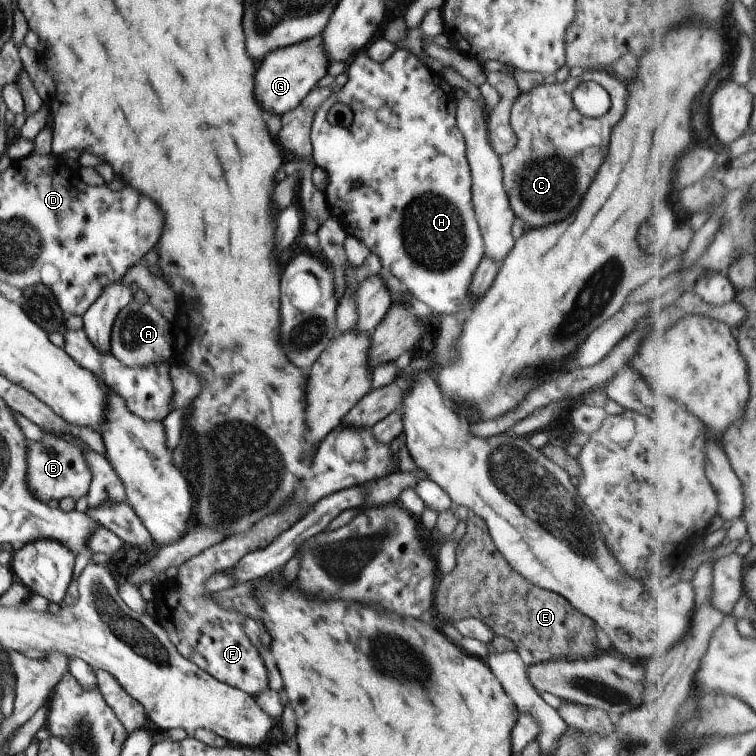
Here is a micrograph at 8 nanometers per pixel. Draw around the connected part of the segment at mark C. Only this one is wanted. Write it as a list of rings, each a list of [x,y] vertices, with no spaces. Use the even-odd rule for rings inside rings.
[[[607,68],[583,71],[581,75],[569,76],[563,82],[546,84],[546,86],[539,85],[528,92],[520,93],[520,96],[516,98],[512,112],[510,112],[510,124],[516,136],[515,145],[508,151],[508,154],[499,155],[499,160],[510,208],[515,216],[523,221],[526,228],[542,228],[542,226],[562,222],[580,206],[590,182],[594,180],[598,168],[608,154],[610,134],[624,114],[626,98],[628,98],[628,86],[625,81],[616,77]],[[592,81],[602,85],[602,88],[609,94],[611,102],[606,114],[594,118],[582,116],[576,110],[571,97],[574,89],[581,82]]]

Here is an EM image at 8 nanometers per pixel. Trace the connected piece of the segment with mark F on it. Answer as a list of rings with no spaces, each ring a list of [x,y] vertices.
[[[338,424],[330,434],[324,438],[320,450],[314,456],[314,462],[310,466],[310,474],[302,478],[300,486],[294,490],[294,494],[270,516],[256,522],[250,530],[242,534],[234,534],[220,541],[210,548],[206,548],[200,554],[178,566],[178,574],[173,579],[164,578],[157,582],[158,593],[154,594],[156,603],[156,622],[166,630],[170,642],[176,646],[176,650],[201,668],[210,676],[226,683],[234,688],[251,694],[253,697],[269,688],[268,670],[262,654],[258,652],[256,644],[248,638],[244,632],[245,616],[236,610],[226,610],[210,598],[206,590],[206,582],[216,572],[229,572],[238,564],[241,558],[248,553],[263,549],[274,538],[278,538],[282,532],[286,532],[302,514],[306,514],[320,498],[330,496],[334,492],[340,492],[344,488],[362,486],[366,482],[372,482],[380,476],[386,476],[390,472],[399,470],[400,457],[392,452],[390,446],[378,444],[372,436],[372,427],[364,428],[362,434],[362,450],[356,452],[358,458],[348,462],[342,454],[334,450],[334,441],[343,426]]]

